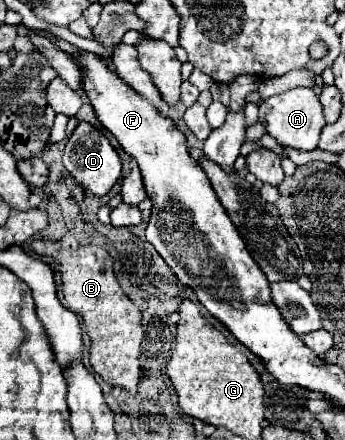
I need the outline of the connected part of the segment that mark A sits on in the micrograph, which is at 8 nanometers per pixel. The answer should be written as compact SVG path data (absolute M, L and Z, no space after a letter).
M292 88L276 94L260 104L260 120L266 122L266 132L274 136L280 144L298 150L314 150L320 140L320 132L326 126L322 104L312 88Z

